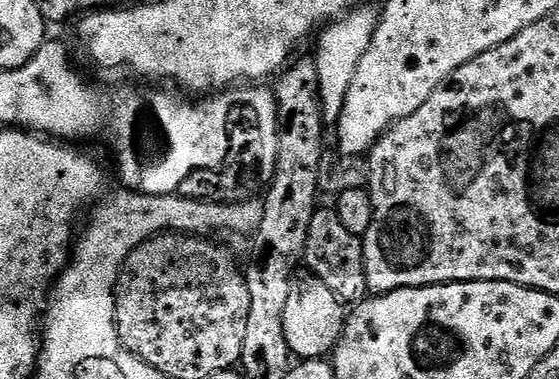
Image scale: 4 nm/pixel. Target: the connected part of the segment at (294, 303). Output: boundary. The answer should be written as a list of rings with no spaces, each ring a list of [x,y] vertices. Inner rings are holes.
[[[310,272],[300,273],[297,278],[297,285],[292,289],[289,296],[289,304],[285,304],[285,314],[283,316],[288,351],[299,360],[305,358],[323,358],[330,355],[334,351],[336,344],[339,343],[339,337],[343,335],[344,321],[344,303],[331,291],[329,284],[325,284],[325,280],[316,278]]]

